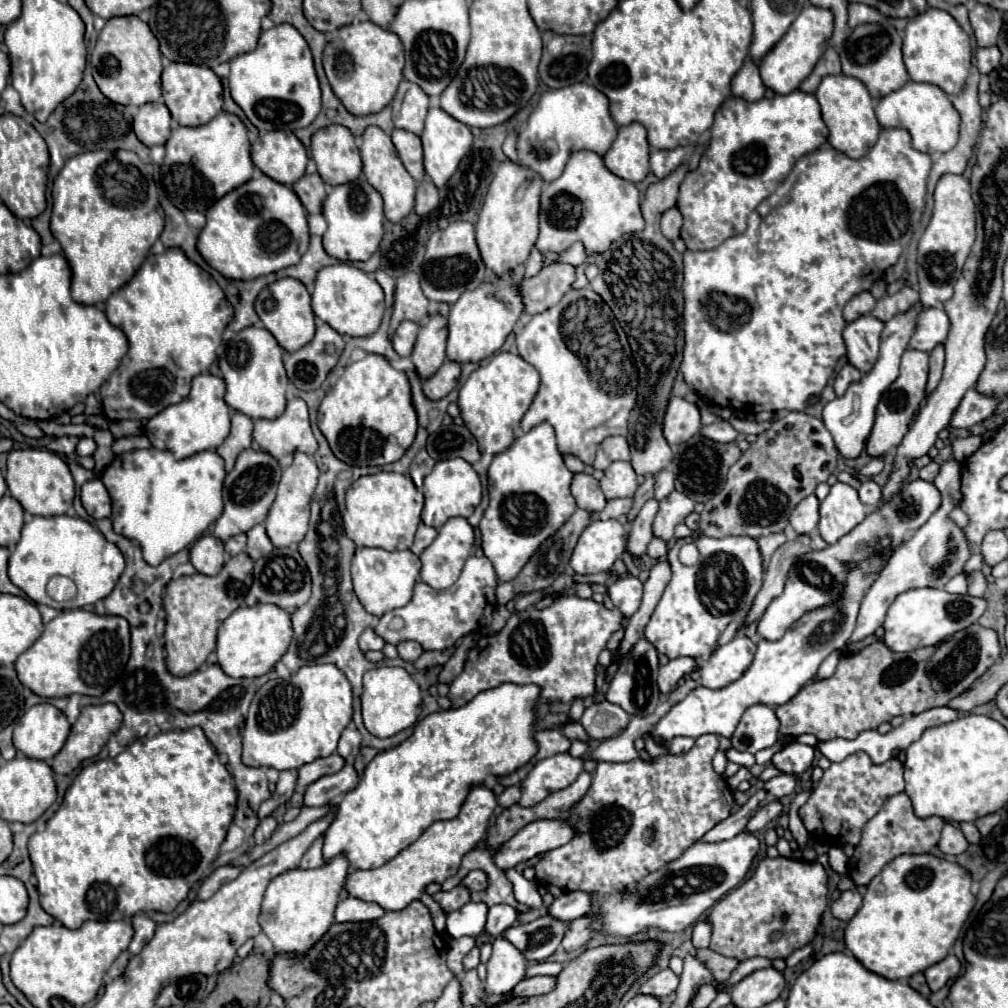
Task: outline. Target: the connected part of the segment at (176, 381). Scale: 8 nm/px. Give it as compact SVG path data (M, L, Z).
M167 249L163 255L149 255L145 259L145 263L139 267L137 275L125 285L121 287L121 291L115 291L109 299L107 299L107 307L105 307L105 315L107 319L117 327L121 329L125 335L127 335L127 341L129 341L129 351L127 355L123 357L121 365L117 367L117 371L101 385L101 399L103 399L103 413L109 421L123 421L123 419L149 419L153 415L157 415L161 409L165 409L167 405L173 405L173 403L179 403L181 399L185 399L189 395L189 389L191 389L191 379L195 375L199 375L201 371L207 371L209 365L215 361L215 349L219 347L221 343L221 333L225 331L225 327L229 325L229 321L233 319L233 307L229 307L229 301L225 299L221 287L215 283L215 279L203 271L201 267L197 267L195 263L189 263L189 259L185 257L183 251L177 251L177 249Z

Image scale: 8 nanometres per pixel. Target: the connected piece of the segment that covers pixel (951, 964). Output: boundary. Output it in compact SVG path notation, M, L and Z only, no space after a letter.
M949 953L943 961L931 965L927 971L925 971L925 977L927 977L927 985L931 987L931 991L939 991L943 985L947 985L951 979L955 979L961 971L961 963L959 959Z

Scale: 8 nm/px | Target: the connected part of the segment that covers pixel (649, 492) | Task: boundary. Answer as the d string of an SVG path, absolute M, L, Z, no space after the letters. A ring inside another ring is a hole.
M647 475L645 481L643 481L643 483L637 487L637 491L635 491L635 505L633 505L633 509L629 511L629 519L633 519L633 517L639 513L639 509L643 507L645 501L653 499L653 487L655 487L655 477Z

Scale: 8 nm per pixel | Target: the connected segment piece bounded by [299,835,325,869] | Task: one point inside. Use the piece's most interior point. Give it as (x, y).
(314, 857)

